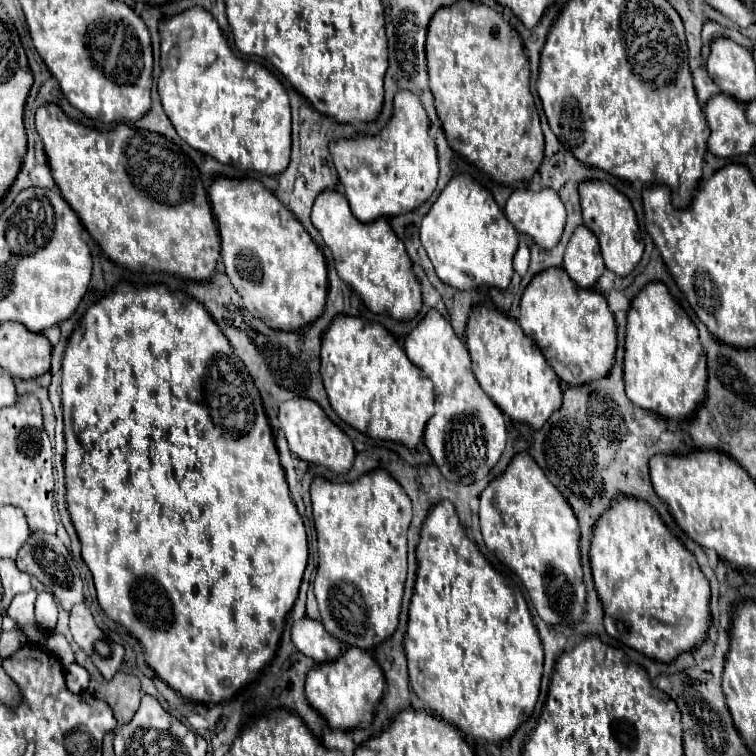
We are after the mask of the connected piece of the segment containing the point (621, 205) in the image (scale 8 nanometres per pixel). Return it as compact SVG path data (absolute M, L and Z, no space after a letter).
M605 180L583 182L583 186L579 186L579 194L583 206L583 222L599 238L607 270L615 272L617 276L629 276L633 268L639 264L645 248L631 202Z

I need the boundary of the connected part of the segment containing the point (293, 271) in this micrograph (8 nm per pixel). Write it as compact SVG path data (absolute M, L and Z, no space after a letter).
M217 178L209 186L209 200L221 234L221 258L225 272L241 296L245 308L273 330L299 330L315 322L325 310L327 298L327 264L319 246L305 232L301 222L289 214L279 198L269 192L259 180L229 180Z

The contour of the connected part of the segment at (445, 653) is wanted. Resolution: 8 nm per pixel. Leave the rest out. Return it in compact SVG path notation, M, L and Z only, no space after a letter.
M451 502L431 508L417 546L417 582L409 608L405 654L411 690L425 708L471 738L501 744L533 714L543 676L543 646L521 590L499 574L465 536Z

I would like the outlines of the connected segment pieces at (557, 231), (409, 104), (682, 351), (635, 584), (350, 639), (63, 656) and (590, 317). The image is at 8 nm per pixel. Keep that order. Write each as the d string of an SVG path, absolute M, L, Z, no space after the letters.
M529 188L515 190L509 196L509 200L507 200L505 216L515 226L517 232L531 236L533 242L539 244L541 248L547 248L547 250L553 248L561 240L561 236L563 236L563 228L565 228L565 206L563 206L561 198L553 190L547 190L547 188L543 188L539 192L533 192Z
M403 90L395 96L395 112L387 128L377 136L359 136L355 140L335 140L329 146L333 164L339 172L351 212L359 222L399 216L419 208L431 198L437 186L437 148L429 136L427 112L415 94Z
M661 282L647 284L631 302L627 314L627 338L625 338L625 392L631 402L643 410L651 410L669 420L685 420L697 412L707 394L707 358L699 342L697 326L687 312L671 298L669 290Z
M615 498L607 514L599 518L591 540L591 570L599 600L605 610L605 630L615 640L659 662L673 662L683 652L693 652L707 638L711 622L709 582L703 576L695 556L669 532L657 510L643 500Z
M373 470L345 484L315 478L311 500L319 544L315 596L321 622L337 640L371 650L385 642L399 624L411 500L383 470Z
M48 634L46 637L46 648L50 653L53 652L53 654L60 659L63 666L68 666L75 662L75 653L63 635Z
M563 268L539 272L521 296L519 326L545 354L557 376L569 386L583 386L609 374L617 350L617 326L607 300L589 288L579 288Z

